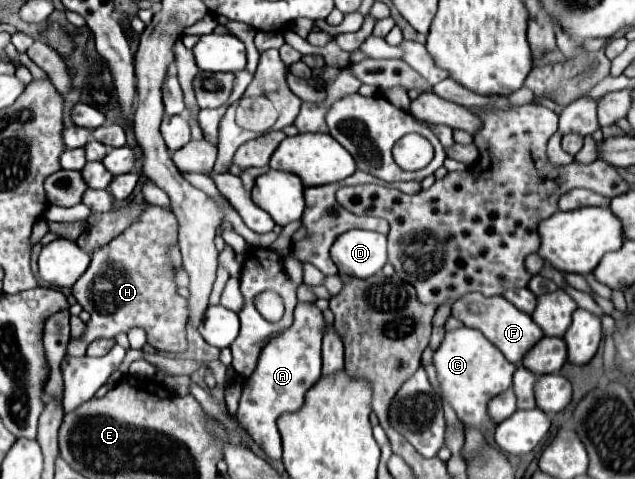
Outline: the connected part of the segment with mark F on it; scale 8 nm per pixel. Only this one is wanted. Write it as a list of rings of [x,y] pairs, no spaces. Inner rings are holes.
[[[467,293],[453,303],[451,315],[459,319],[465,327],[479,329],[505,355],[505,359],[515,365],[519,365],[523,355],[543,337],[543,331],[533,323],[531,315],[519,311],[515,305],[511,305],[507,299],[499,295],[485,297],[483,293]]]

